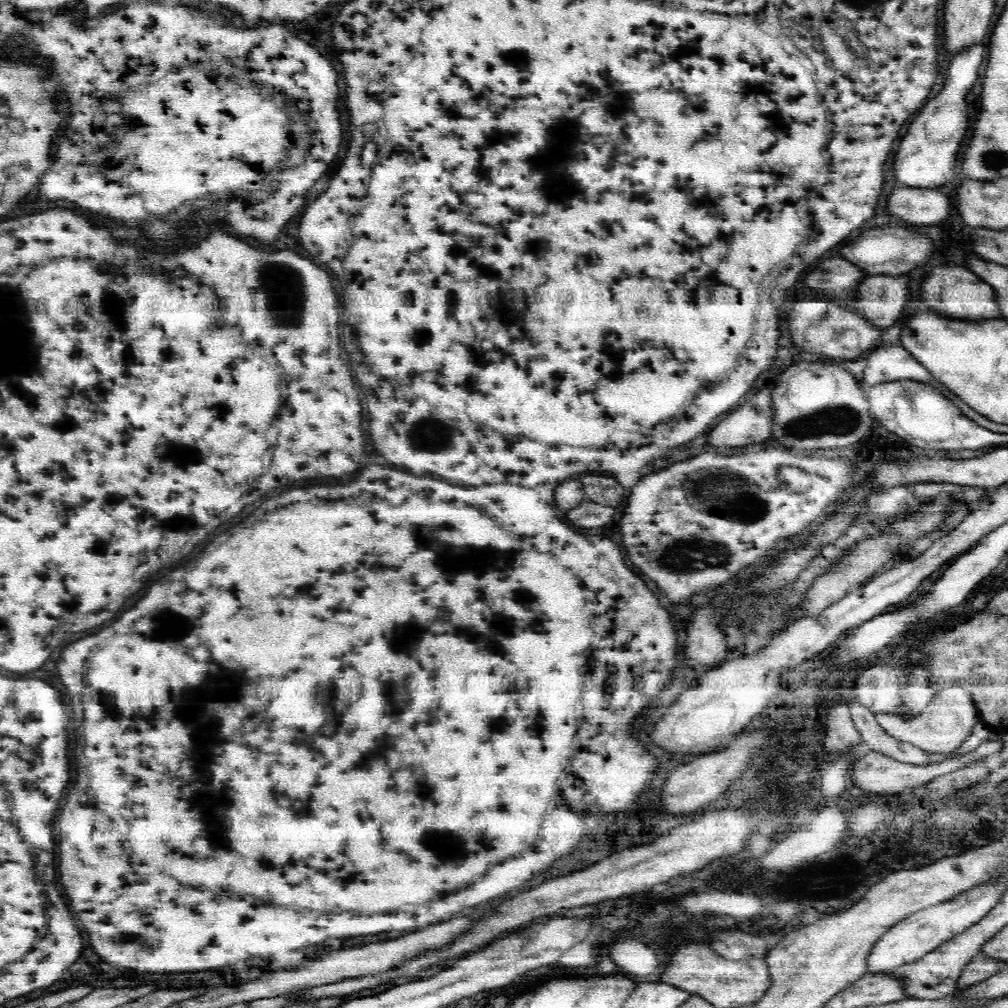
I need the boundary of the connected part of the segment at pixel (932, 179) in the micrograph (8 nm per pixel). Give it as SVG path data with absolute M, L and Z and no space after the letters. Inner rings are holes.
M980 44L972 46L970 50L958 54L955 60L948 67L948 78L944 90L930 100L914 124L910 126L910 132L904 136L900 142L898 154L896 154L896 176L898 180L906 186L920 186L920 188L940 190L944 182L952 180L954 168L958 168L959 151L962 150L966 141L966 130L968 130L968 104L966 104L966 94L978 80L978 70L984 62L984 52L986 48ZM940 110L946 110L946 114L940 114Z

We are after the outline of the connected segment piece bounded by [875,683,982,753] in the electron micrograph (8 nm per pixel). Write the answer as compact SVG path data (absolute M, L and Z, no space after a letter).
M945 683L942 690L932 698L932 702L913 719L900 719L895 714L875 713L878 724L890 735L898 740L909 742L927 752L953 752L972 732L976 722L982 722L978 709L970 696L968 687L962 684Z

